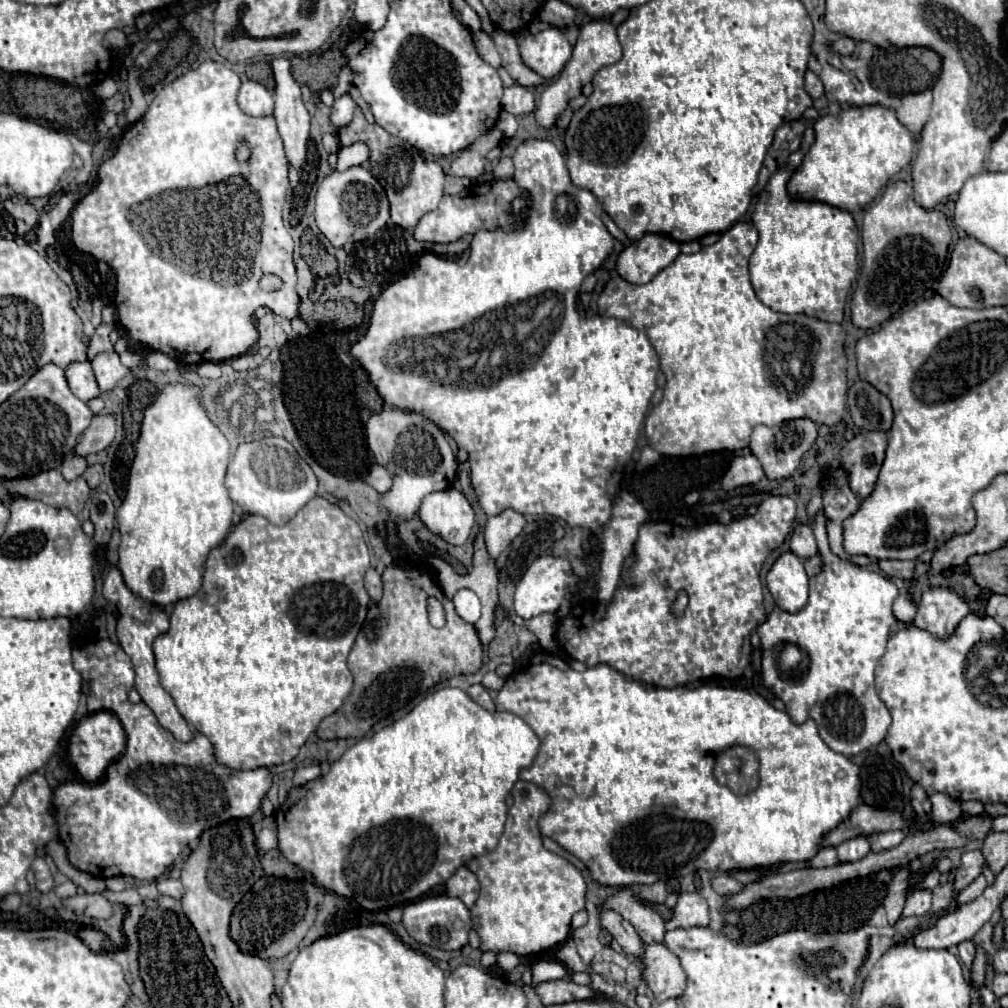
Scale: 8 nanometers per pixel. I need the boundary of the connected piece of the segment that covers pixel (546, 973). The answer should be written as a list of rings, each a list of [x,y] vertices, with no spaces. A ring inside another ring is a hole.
[[[536,960],[528,968],[532,972],[532,988],[536,988],[542,982],[554,982],[568,976],[566,966],[556,960]]]

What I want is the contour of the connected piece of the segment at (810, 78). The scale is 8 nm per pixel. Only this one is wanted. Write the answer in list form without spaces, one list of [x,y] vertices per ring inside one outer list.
[[[806,72],[804,76],[804,86],[806,86],[806,92],[812,96],[812,98],[820,98],[824,94],[824,88],[822,88],[822,82],[820,78],[814,74],[814,72]]]

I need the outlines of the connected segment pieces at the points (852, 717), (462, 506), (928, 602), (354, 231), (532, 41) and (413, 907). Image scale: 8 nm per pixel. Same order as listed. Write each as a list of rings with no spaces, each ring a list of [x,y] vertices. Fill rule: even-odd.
[[[822,512],[816,516],[812,530],[824,568],[810,578],[808,602],[802,610],[786,612],[774,606],[766,620],[758,624],[756,632],[762,642],[762,682],[786,704],[786,712],[794,724],[812,718],[828,748],[838,754],[854,756],[880,744],[890,726],[890,712],[874,690],[874,668],[884,654],[890,628],[896,624],[892,602],[898,596],[898,588],[890,578],[832,554]],[[778,644],[794,644],[808,654],[810,666],[804,680],[782,682],[776,664]]]
[[[456,488],[424,496],[418,518],[424,526],[448,544],[464,544],[474,526],[474,510]]]
[[[932,588],[922,596],[914,624],[938,638],[948,638],[966,614],[970,614],[970,606],[956,592]]]
[[[354,166],[344,172],[332,170],[318,184],[316,226],[334,246],[342,248],[348,242],[366,240],[368,236],[374,236],[388,220],[390,220],[390,204],[386,192],[366,166]]]
[[[546,28],[538,34],[530,30],[514,32],[522,62],[544,78],[554,78],[562,72],[572,56],[572,46],[558,28]]]
[[[444,894],[442,896],[424,896],[424,898],[410,902],[404,908],[402,924],[416,942],[428,944],[428,946],[440,948],[440,950],[460,950],[462,946],[466,946],[468,932],[472,928],[470,912],[464,906],[464,902],[460,898],[452,898],[452,896],[444,896]]]

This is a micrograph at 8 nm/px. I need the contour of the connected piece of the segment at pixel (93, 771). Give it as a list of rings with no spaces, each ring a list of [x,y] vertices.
[[[94,712],[88,714],[84,720],[80,720],[74,728],[74,734],[70,738],[70,746],[68,746],[68,756],[70,762],[76,766],[76,772],[82,780],[100,780],[100,776],[104,776],[108,764],[112,760],[116,760],[116,756],[120,756],[120,752],[124,752],[124,730],[120,720],[116,720],[116,716],[112,712]]]

